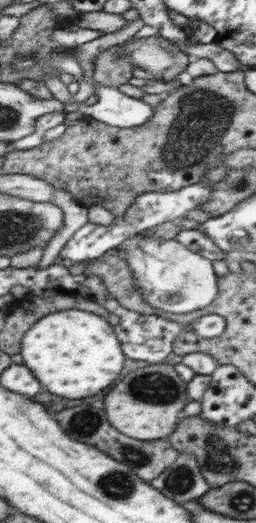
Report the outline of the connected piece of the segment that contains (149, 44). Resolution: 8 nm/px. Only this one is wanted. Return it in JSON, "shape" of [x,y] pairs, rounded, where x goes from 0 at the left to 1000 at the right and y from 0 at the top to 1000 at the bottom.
{"shape":[[[617,65],[578,73],[516,71],[480,84],[441,90],[516,126],[543,126],[586,147],[641,157],[680,153],[703,138],[719,138],[750,115],[699,88]]]}

